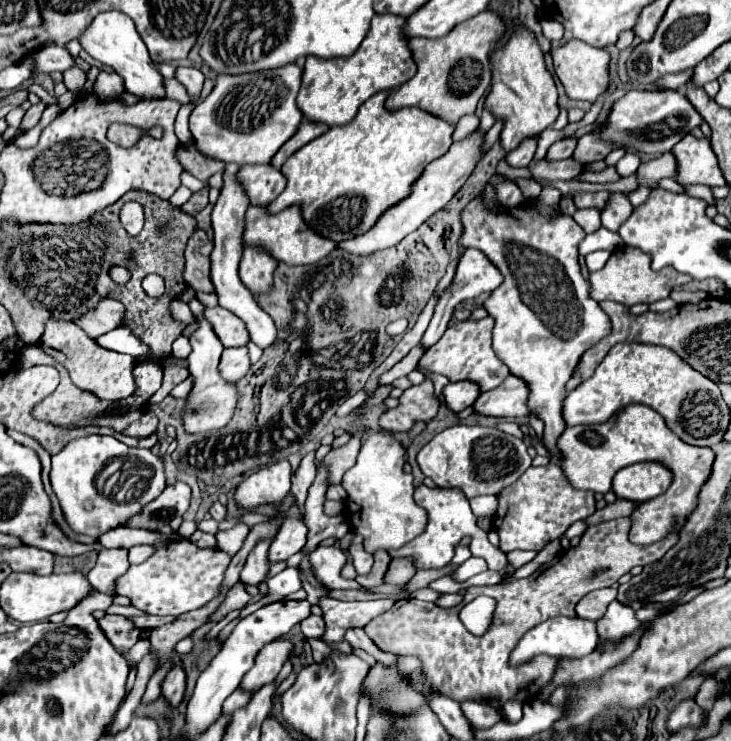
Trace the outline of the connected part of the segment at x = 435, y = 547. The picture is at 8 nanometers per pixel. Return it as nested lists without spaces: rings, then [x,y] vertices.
[[[419,485],[415,489],[415,501],[417,501],[417,505],[427,509],[427,515],[429,515],[427,529],[425,529],[425,533],[421,533],[419,537],[415,537],[407,545],[403,545],[401,549],[389,551],[391,557],[413,557],[413,561],[417,563],[417,569],[445,567],[453,557],[457,543],[463,537],[472,537],[470,551],[473,556],[484,558],[490,570],[500,572],[507,567],[506,555],[498,547],[493,546],[488,540],[488,535],[483,535],[483,531],[477,527],[477,517],[473,515],[469,499],[465,497],[465,493],[461,489],[439,489],[439,487],[431,489],[427,485]]]

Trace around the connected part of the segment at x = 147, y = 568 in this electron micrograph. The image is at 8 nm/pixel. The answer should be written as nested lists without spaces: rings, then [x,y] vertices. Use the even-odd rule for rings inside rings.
[[[191,541],[183,543],[159,543],[157,551],[145,563],[130,565],[129,571],[117,581],[117,593],[127,595],[131,603],[151,615],[171,615],[203,607],[217,595],[217,589],[223,581],[225,569],[231,557],[225,551],[217,549],[199,549]]]

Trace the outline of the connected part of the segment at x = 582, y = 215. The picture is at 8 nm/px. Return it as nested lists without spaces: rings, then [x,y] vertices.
[[[585,207],[585,209],[577,209],[573,213],[573,219],[587,231],[593,233],[597,231],[597,227],[601,227],[601,211],[597,207]]]

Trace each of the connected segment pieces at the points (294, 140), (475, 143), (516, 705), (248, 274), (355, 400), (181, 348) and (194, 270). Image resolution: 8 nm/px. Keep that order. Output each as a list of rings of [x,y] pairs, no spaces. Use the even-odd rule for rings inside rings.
[[[303,121],[303,123],[299,125],[297,133],[275,153],[275,157],[271,159],[271,165],[273,165],[275,169],[281,169],[281,165],[285,163],[285,159],[287,159],[289,155],[293,155],[297,149],[301,149],[301,147],[307,145],[309,141],[317,139],[319,135],[323,135],[327,129],[329,129],[329,127],[325,127],[323,123],[307,123],[307,121]]]
[[[477,133],[469,135],[467,139],[463,139],[459,143],[453,143],[451,149],[441,159],[435,159],[433,163],[429,163],[429,167],[425,167],[423,175],[413,183],[411,193],[405,199],[401,199],[399,203],[395,203],[393,207],[389,207],[389,211],[385,211],[385,215],[381,215],[381,219],[375,223],[373,229],[369,229],[365,235],[361,235],[357,239],[341,241],[337,245],[337,249],[363,257],[363,255],[371,255],[375,251],[389,249],[389,247],[395,247],[397,243],[401,243],[409,233],[413,233],[417,227],[421,227],[433,213],[441,211],[455,197],[455,193],[461,189],[461,185],[467,181],[467,177],[475,169],[475,163],[481,159],[479,157],[481,143],[483,143],[483,137]]]
[[[508,700],[502,706],[502,710],[510,723],[516,723],[521,719],[521,702],[518,700]]]
[[[255,247],[243,249],[243,259],[239,265],[239,277],[243,285],[259,297],[261,293],[269,293],[273,289],[273,271],[277,267],[277,261]]]
[[[359,391],[359,393],[355,393],[353,397],[349,397],[341,407],[339,407],[339,411],[337,411],[337,415],[339,417],[343,417],[343,415],[347,415],[349,411],[353,411],[355,407],[359,407],[363,401],[367,399],[367,393],[365,391]]]
[[[181,335],[175,343],[173,343],[173,355],[175,357],[187,357],[191,351],[191,345],[189,345],[189,339],[185,335]]]
[[[195,229],[193,235],[188,240],[185,249],[185,271],[183,277],[191,285],[187,287],[177,299],[183,303],[189,303],[195,297],[197,291],[213,291],[213,283],[210,276],[210,259],[209,256],[213,250],[213,242],[209,240],[205,231]]]

